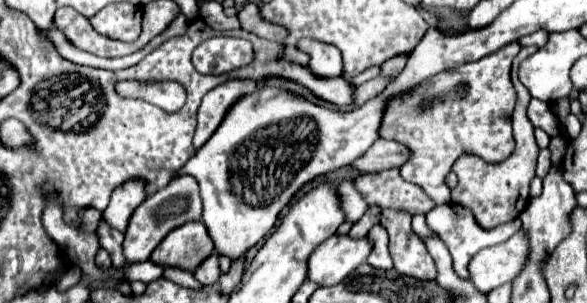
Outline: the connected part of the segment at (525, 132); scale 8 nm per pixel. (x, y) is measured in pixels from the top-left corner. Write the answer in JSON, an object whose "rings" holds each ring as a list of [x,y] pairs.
{"rings":[[[526,46],[518,52],[518,56],[512,62],[512,84],[518,92],[518,102],[516,102],[516,110],[514,110],[514,118],[512,118],[514,138],[516,138],[516,150],[512,152],[512,156],[508,160],[504,160],[502,164],[488,164],[482,158],[476,158],[474,154],[464,154],[452,166],[452,172],[458,176],[458,184],[456,184],[456,188],[452,188],[452,202],[460,202],[460,204],[468,206],[474,212],[478,224],[486,230],[518,218],[518,214],[522,214],[522,210],[526,208],[528,198],[530,198],[528,186],[530,186],[530,180],[536,176],[536,158],[538,158],[540,148],[534,138],[534,126],[526,116],[530,92],[518,80],[518,66],[524,58],[532,56],[536,50],[538,50],[536,46]]]}

